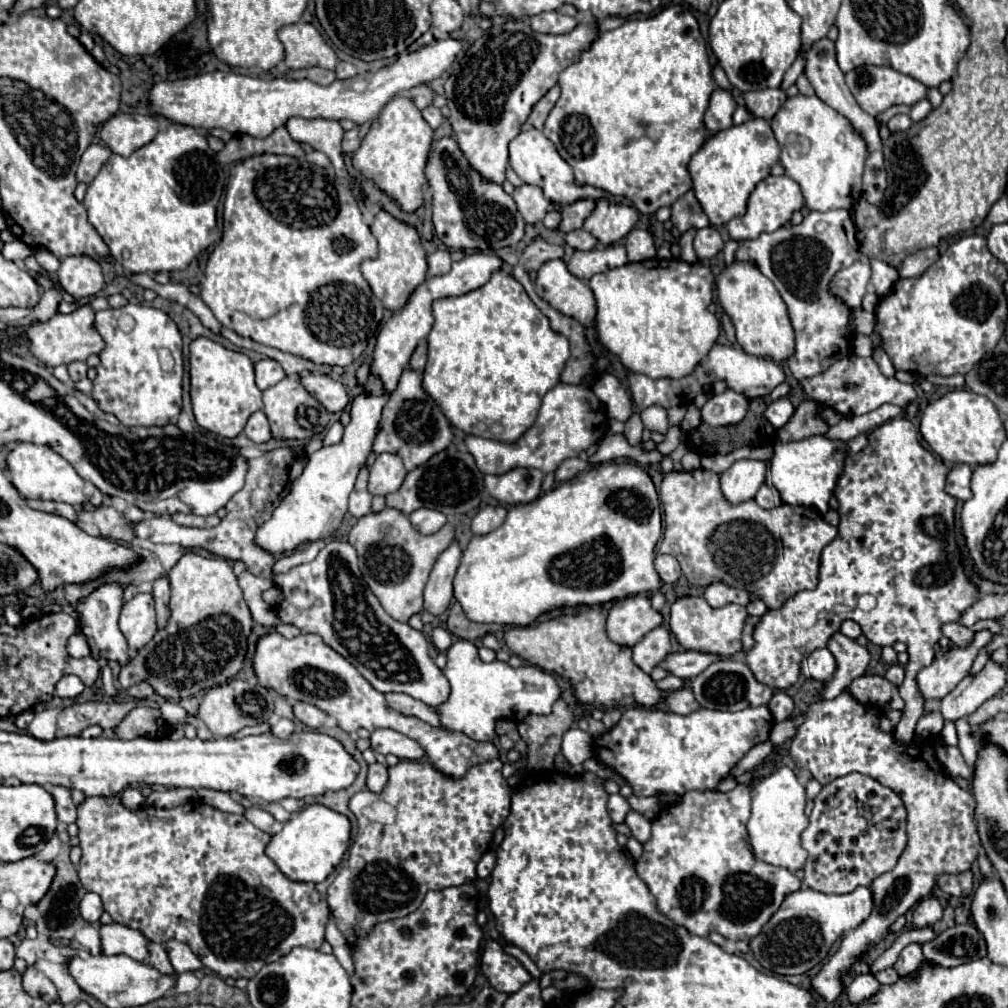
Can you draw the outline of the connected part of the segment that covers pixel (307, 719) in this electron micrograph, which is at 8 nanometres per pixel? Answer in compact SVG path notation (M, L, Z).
M303 701L293 703L293 713L301 723L305 723L307 727L315 727L315 729L321 727L325 723L325 719L327 719L325 711L321 711L319 707L315 707L311 703L303 703Z

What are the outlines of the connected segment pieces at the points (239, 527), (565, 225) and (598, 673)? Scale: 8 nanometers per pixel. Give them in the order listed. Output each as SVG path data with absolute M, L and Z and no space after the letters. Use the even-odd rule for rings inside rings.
M277 447L277 449L267 451L259 459L249 459L247 465L249 465L249 469L247 469L247 477L245 477L245 487L237 495L231 497L231 501L227 503L227 515L221 519L221 523L217 527L193 529L193 527L177 525L169 517L147 517L135 525L135 535L139 539L149 539L153 543L175 543L185 549L205 549L211 555L217 555L223 559L243 561L247 571L251 571L257 577L269 579L273 575L273 565L277 559L289 557L289 555L293 555L297 551L305 551L309 547L309 543L305 543L305 545L297 547L295 551L269 553L255 543L257 529L265 521L271 519L273 511L281 505L283 497L287 495L291 471L295 469L295 479L303 473L303 469L307 465L307 451L305 451L305 447Z
M579 199L567 207L563 207L563 223L561 223L561 231L573 231L573 229L581 229L583 221L591 215L591 211L595 209L595 201L593 199Z
M585 607L577 613L563 613L543 623L533 623L527 627L507 627L505 643L521 659L527 659L545 671L553 671L569 679L581 703L597 703L603 707L657 705L661 691L657 689L655 681L633 663L629 647L621 647L609 641L609 637L605 635L605 619L607 615L603 607Z

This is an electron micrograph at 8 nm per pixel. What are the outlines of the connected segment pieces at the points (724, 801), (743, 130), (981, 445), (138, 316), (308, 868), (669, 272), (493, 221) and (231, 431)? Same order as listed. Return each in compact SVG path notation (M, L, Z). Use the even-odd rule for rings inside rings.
M737 785L727 793L701 793L687 791L679 803L665 807L657 819L653 819L653 835L649 843L643 845L641 865L635 863L637 873L647 883L651 893L657 897L661 911L683 925L693 935L707 937L711 931L721 933L727 939L751 939L769 921L773 911L781 905L787 893L801 887L801 881L787 869L771 867L757 861L747 843L747 819L751 815L751 785Z
M749 119L743 125L733 125L717 135L709 137L705 145L691 157L689 175L693 179L693 191L703 207L709 223L721 227L733 217L745 215L747 199L755 185L765 179L779 159L779 145L765 119Z
M951 391L941 399L927 405L921 413L921 435L943 461L967 463L971 467L991 465L997 459L997 451L1007 439L1003 421L995 405L983 395L969 391Z
M129 303L121 309L97 311L95 327L107 343L99 353L101 363L97 365L97 377L91 391L99 409L115 415L125 427L177 425L183 395L183 339L175 321L159 309ZM121 315L131 315L135 321L129 333L119 329ZM163 347L175 357L175 371L171 375L163 373L159 365L159 349Z
M319 803L307 805L295 817L291 817L285 827L271 837L265 853L281 869L281 873L299 883L321 883L343 859L343 853L349 847L349 819L341 813L335 813Z
M659 257L593 275L589 287L597 299L595 325L601 345L635 373L653 379L691 375L717 343L721 329L719 319L709 311L713 279L705 265Z
M453 137L433 141L425 167L427 181L433 189L433 225L437 237L451 249L479 249L483 253L517 245L525 235L525 221L517 211L511 195L501 185L485 183L461 155Z
M199 337L189 347L189 375L191 375L191 401L197 425L221 437L237 437L247 419L263 409L261 391L255 385L253 361L239 351L225 349L223 345Z

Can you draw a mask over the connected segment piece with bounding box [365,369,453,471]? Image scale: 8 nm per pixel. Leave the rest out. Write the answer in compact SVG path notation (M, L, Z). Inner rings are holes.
M405 369L397 389L391 393L385 393L383 381L377 375L371 375L365 391L369 395L387 395L387 403L383 407L383 415L379 421L379 429L373 441L373 451L375 453L393 453L403 459L403 465L407 471L427 463L433 455L445 451L453 443L453 429L439 409L439 405L433 401L433 397L421 387L421 373L413 369Z

